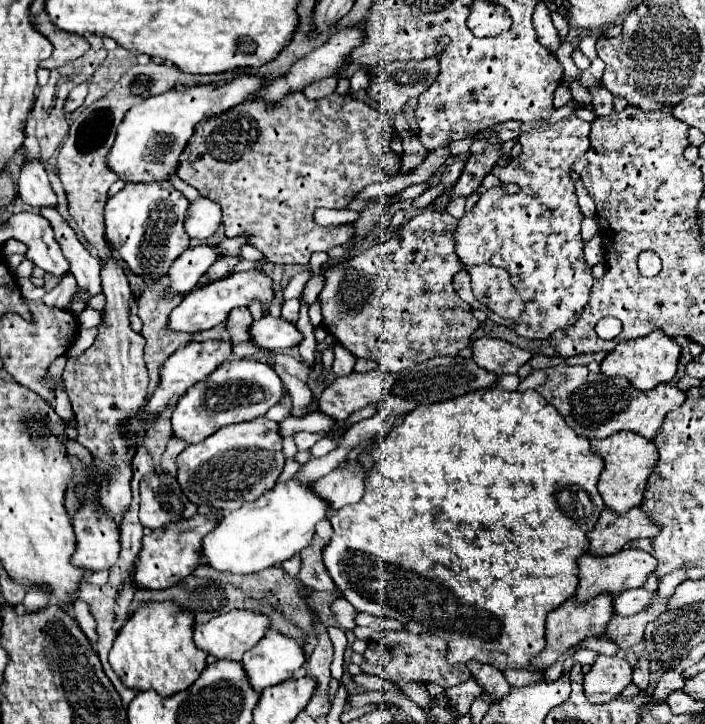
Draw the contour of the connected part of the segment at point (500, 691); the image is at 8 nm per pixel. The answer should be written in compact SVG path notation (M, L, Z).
M473 663L473 671L471 671L473 679L479 683L479 687L493 697L493 703L497 703L501 697L505 697L509 693L509 683L505 681L503 673L497 671L495 667L483 665L483 663Z

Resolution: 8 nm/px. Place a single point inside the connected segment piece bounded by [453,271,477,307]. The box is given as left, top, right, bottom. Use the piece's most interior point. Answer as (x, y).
(462, 285)

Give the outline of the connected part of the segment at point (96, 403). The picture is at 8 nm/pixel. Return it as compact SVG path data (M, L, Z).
M115 251L111 253L113 259L107 261L101 269L105 309L103 309L103 319L95 343L81 357L67 359L63 371L63 383L73 413L79 421L77 441L91 451L97 467L103 469L105 473L99 485L99 499L105 511L119 521L127 505L131 503L129 483L133 477L133 467L131 467L133 447L127 447L125 435L127 435L127 427L131 427L131 419L135 419L135 415L147 401L145 397L149 387L149 375L143 359L145 339L139 333L133 333L133 329L129 327L131 289L123 273L121 261L115 261Z

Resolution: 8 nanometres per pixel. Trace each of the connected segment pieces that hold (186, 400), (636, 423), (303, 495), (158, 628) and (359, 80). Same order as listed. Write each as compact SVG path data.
M229 359L207 379L189 387L189 391L177 401L171 419L173 437L179 437L187 443L201 443L225 425L263 417L273 405L279 403L283 395L283 381L267 363L255 359Z
M557 365L549 369L533 369L533 373L523 379L517 391L535 389L547 403L551 403L565 419L575 433L585 435L587 439L605 439L607 435L619 431L635 431L647 439L655 439L657 431L663 425L663 419L675 407L685 403L685 393L669 383L663 383L651 391L639 391L627 383L623 377L607 377L603 373L591 373L587 367L569 367Z
M289 479L287 483L275 483L275 487L259 495L259 499L245 503L241 509L223 515L219 525L203 539L201 561L215 567L217 571L227 571L227 573L237 573L237 575L247 575L247 573L255 573L271 565L281 565L283 561L301 553L311 543L317 521L325 521L327 517L329 517L329 503L325 503L323 497L315 495L313 485L305 485L295 479Z
M147 603L119 629L109 663L121 681L135 689L153 689L159 695L175 695L187 689L205 669L207 653L193 643L193 619L189 611L179 611L173 603Z
M363 67L363 69L359 69L355 75L353 75L353 79L351 79L351 91L359 91L361 89L361 85L369 85L369 81L371 81L371 77L367 75L367 67Z

